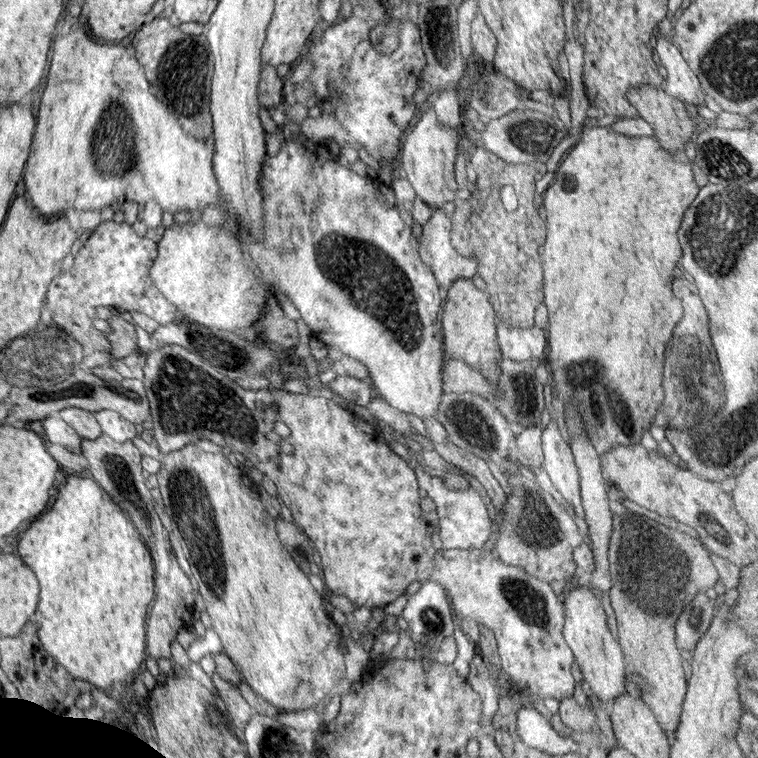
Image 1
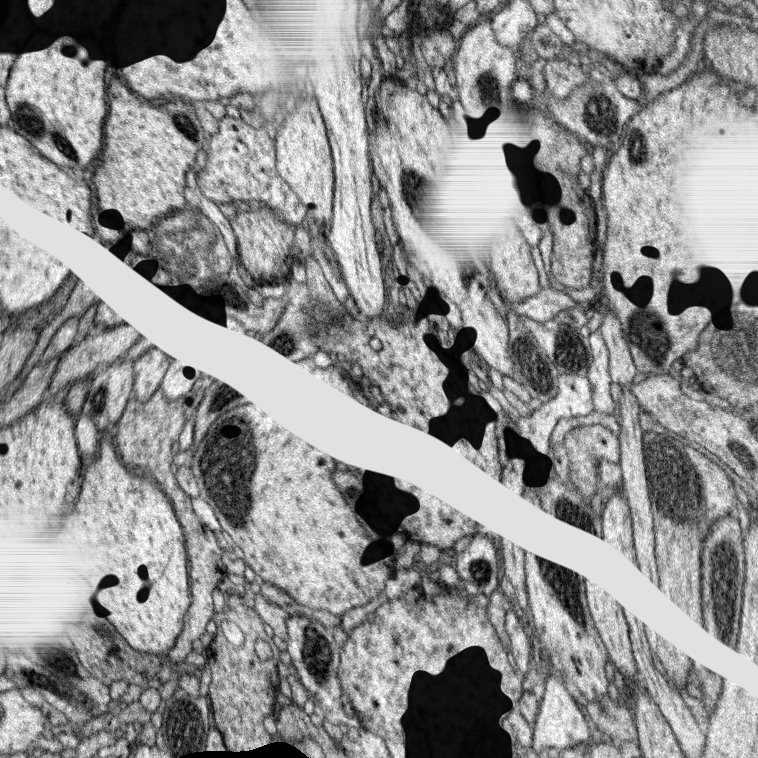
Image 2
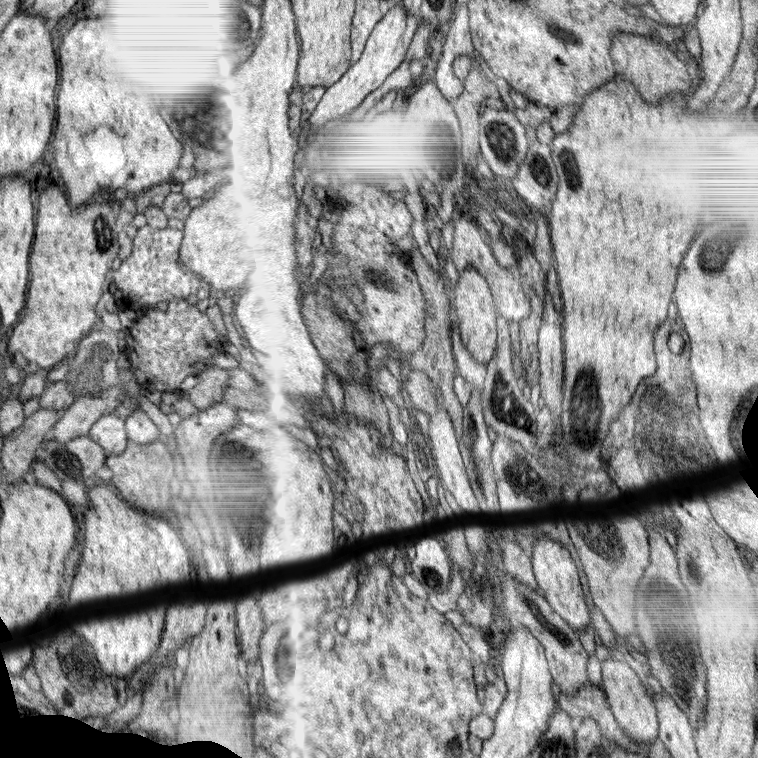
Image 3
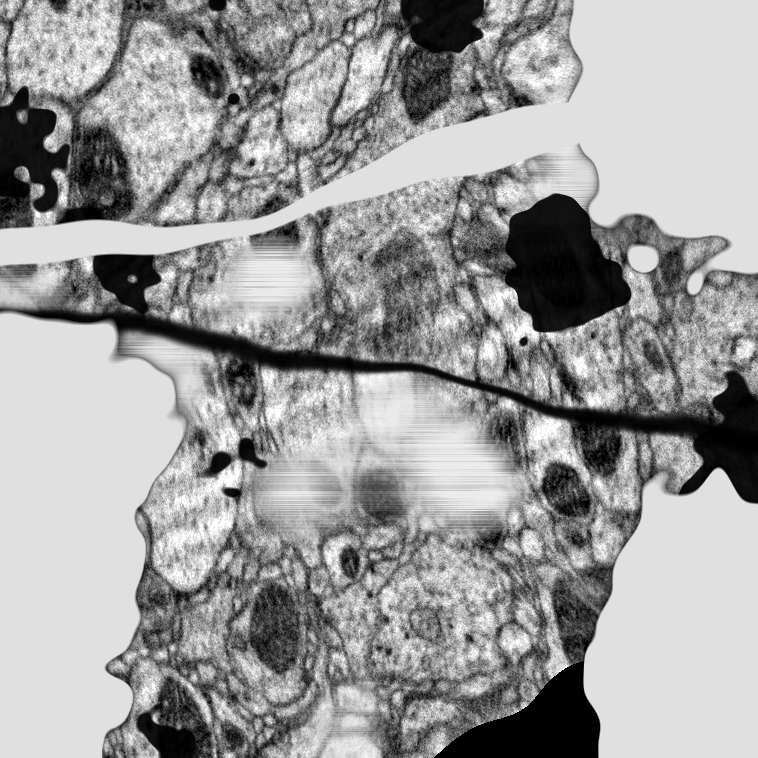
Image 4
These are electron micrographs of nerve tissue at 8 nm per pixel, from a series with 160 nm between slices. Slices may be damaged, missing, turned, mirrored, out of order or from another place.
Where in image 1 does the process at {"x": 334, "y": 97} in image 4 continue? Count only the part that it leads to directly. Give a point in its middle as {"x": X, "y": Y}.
{"x": 200, "y": 271}

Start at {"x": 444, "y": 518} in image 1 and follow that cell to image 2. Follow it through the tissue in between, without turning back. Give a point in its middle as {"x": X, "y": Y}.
{"x": 573, "y": 400}

